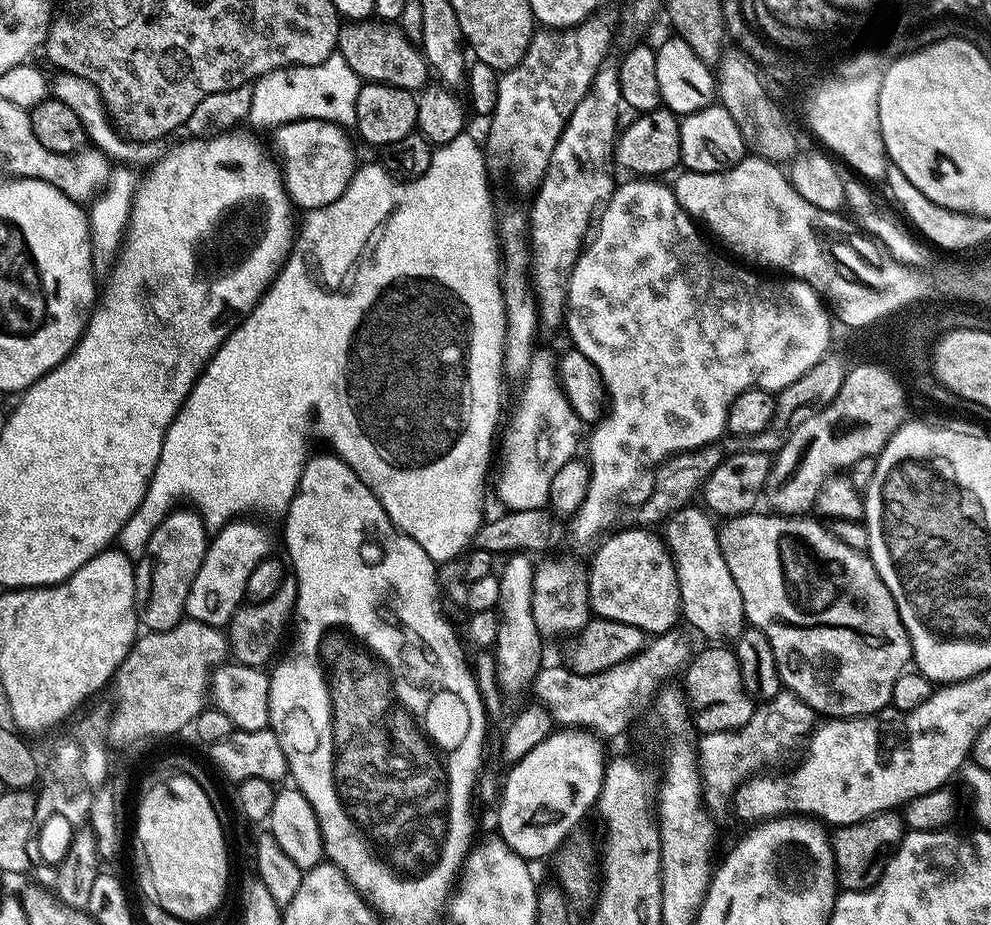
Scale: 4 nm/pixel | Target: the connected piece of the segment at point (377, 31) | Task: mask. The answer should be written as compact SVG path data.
M384 22L345 23L340 29L338 54L350 62L350 70L358 73L364 82L389 84L416 92L423 89L430 80L430 69L423 51L399 27Z

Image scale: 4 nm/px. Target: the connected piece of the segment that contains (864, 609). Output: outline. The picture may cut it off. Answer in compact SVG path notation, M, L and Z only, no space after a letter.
M760 510L745 512L743 516L729 516L719 525L719 537L722 554L725 555L727 566L730 568L731 577L742 594L744 603L745 621L751 627L762 630L762 634L768 636L770 646L774 650L774 658L778 666L780 683L791 695L797 696L802 702L812 707L813 713L824 718L851 718L853 716L875 716L883 713L891 705L894 682L913 663L912 640L908 636L906 626L898 614L898 606L886 590L886 582L878 574L871 556L867 551L852 548L845 539L841 539L832 528L828 529L827 523L819 519L811 520L808 514L799 516L785 516L783 514L767 514L763 516Z

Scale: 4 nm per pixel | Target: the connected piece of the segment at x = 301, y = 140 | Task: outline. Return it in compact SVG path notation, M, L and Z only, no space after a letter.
M300 119L281 124L273 129L272 136L276 152L282 160L283 187L295 207L303 211L325 208L344 196L356 169L345 129L322 119Z

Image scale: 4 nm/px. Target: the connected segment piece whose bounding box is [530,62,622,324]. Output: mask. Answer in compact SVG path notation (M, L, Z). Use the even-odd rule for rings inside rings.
M605 62L594 74L578 106L574 106L574 114L570 114L568 125L558 138L558 146L554 146L554 154L550 154L550 166L544 180L535 189L536 201L530 207L532 283L540 302L541 317L547 323L548 320L552 324L559 320L561 323L565 319L572 268L586 243L598 205L612 197L614 183L608 160L610 164L614 156L621 123L620 108L620 74L615 63Z

